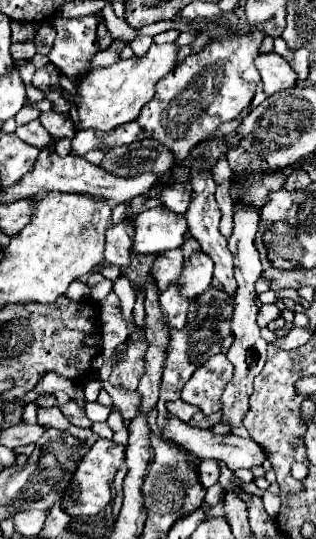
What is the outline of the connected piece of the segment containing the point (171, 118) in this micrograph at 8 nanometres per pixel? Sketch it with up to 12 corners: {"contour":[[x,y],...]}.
{"contour":[[226,31],[158,83],[138,121],[72,153],[158,139],[178,161],[256,93],[266,33]]}

